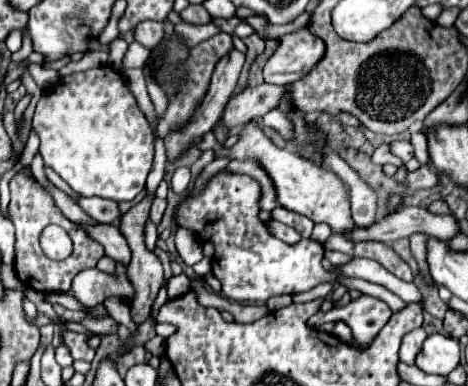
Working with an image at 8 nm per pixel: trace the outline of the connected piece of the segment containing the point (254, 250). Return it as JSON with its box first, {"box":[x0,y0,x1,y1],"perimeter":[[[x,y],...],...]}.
{"box":[177,171,421,303],"perimeter":[[[221,171],[209,181],[207,189],[201,195],[185,199],[177,207],[179,227],[191,229],[203,241],[213,241],[213,273],[221,281],[225,297],[229,297],[231,301],[267,301],[273,295],[295,295],[301,291],[309,291],[323,281],[335,283],[339,281],[339,277],[361,277],[365,281],[379,283],[399,295],[405,303],[421,301],[421,293],[413,283],[397,279],[377,261],[353,257],[343,265],[333,265],[333,269],[325,269],[321,265],[321,243],[301,239],[297,245],[285,245],[269,233],[263,221],[259,221],[257,201],[257,181],[247,175],[231,175]]]}

